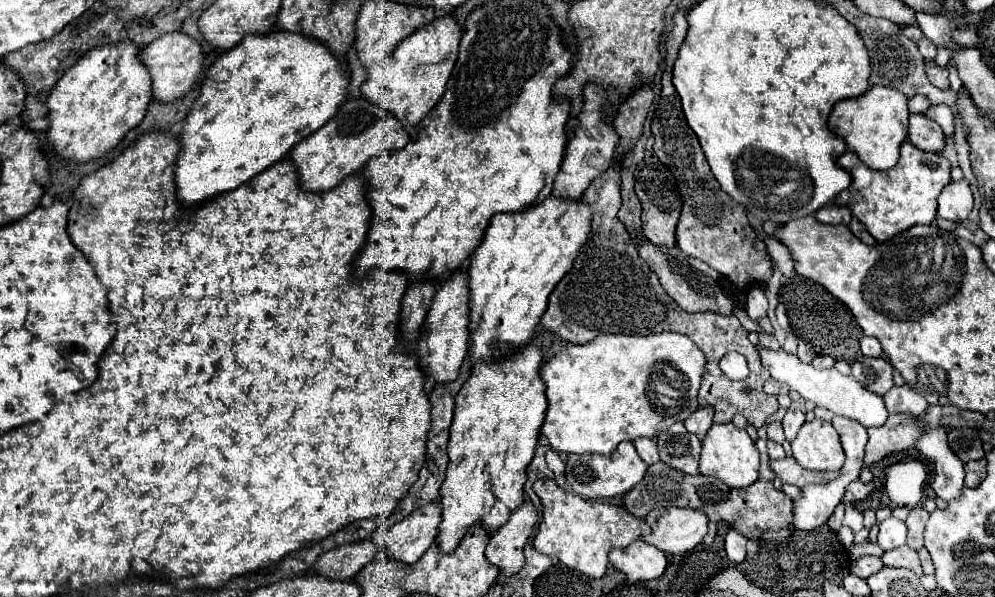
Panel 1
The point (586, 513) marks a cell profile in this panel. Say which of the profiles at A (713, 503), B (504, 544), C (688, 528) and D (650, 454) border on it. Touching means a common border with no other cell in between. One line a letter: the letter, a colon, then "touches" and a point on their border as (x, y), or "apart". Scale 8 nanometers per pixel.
A: touches (632, 513)
B: touches (536, 526)
C: touches (648, 526)
D: apart

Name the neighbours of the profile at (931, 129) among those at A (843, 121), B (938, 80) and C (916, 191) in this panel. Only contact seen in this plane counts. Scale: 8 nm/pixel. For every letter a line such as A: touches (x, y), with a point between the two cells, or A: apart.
A: touches (908, 126)
B: apart
C: touches (920, 148)

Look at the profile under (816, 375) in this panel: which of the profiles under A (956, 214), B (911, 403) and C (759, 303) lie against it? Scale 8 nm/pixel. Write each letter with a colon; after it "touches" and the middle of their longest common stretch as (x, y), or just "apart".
A: apart
B: touches (884, 404)
C: apart

